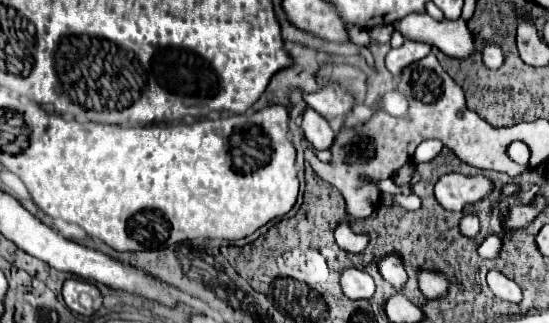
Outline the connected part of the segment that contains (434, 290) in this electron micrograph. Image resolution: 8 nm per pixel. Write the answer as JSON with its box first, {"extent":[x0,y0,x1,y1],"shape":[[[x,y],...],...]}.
{"extent":[419,270,447,298],"shape":[[[425,270],[423,274],[419,274],[419,284],[421,284],[421,292],[427,296],[427,298],[439,298],[447,292],[447,278],[443,278],[443,274],[435,274],[435,272],[429,272]]]}

